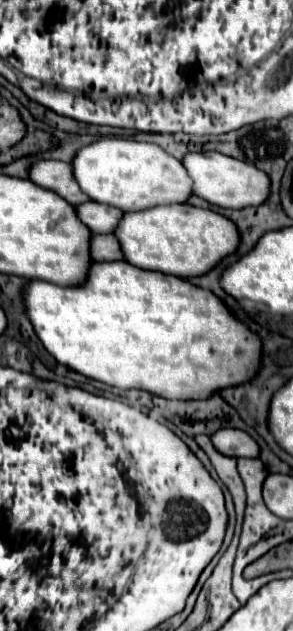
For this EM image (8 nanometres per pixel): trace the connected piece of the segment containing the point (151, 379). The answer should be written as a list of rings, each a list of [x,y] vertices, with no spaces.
[[[126,261],[92,263],[88,281],[80,287],[30,281],[24,291],[24,305],[34,331],[58,363],[110,387],[142,389],[164,399],[198,401],[212,397],[212,393],[224,387],[246,383],[260,371],[264,353],[260,335],[236,319],[212,291],[174,275],[134,267]]]

